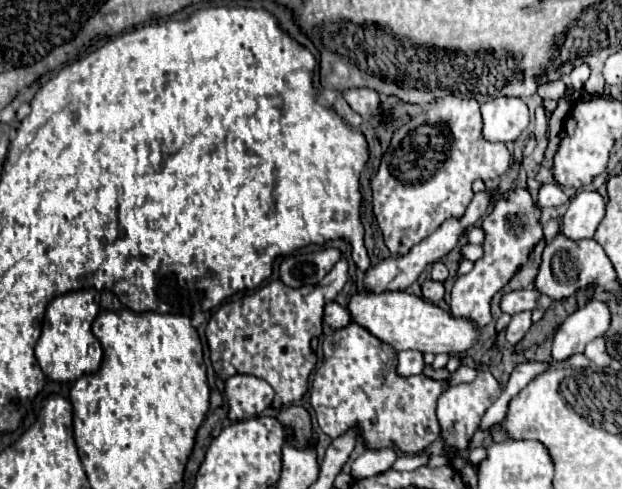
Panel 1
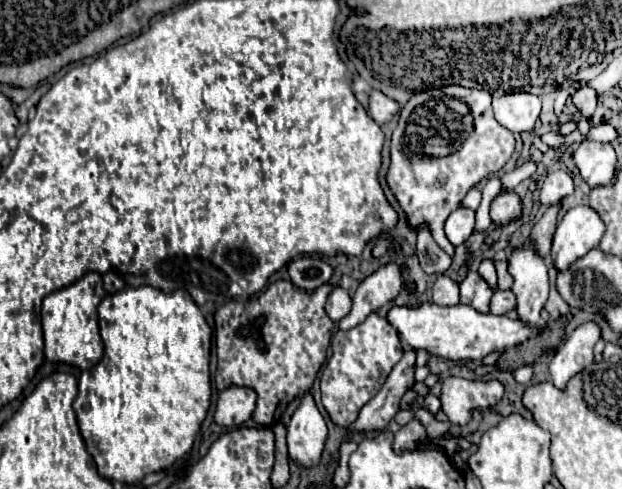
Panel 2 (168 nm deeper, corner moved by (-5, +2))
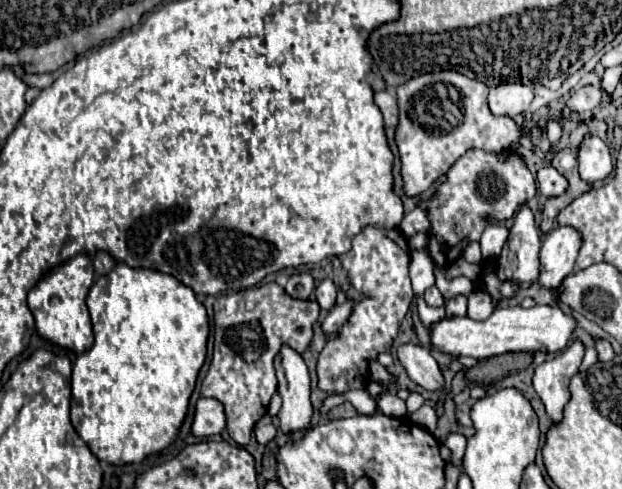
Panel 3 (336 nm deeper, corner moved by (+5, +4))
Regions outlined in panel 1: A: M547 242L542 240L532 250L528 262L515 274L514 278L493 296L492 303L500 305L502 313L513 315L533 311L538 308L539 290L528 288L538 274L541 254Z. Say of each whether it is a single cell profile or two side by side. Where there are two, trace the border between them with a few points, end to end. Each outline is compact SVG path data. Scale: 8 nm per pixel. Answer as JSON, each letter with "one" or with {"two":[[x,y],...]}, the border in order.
{"A":{"two":[[527,288],[509,291],[500,300],[500,304]]}}

